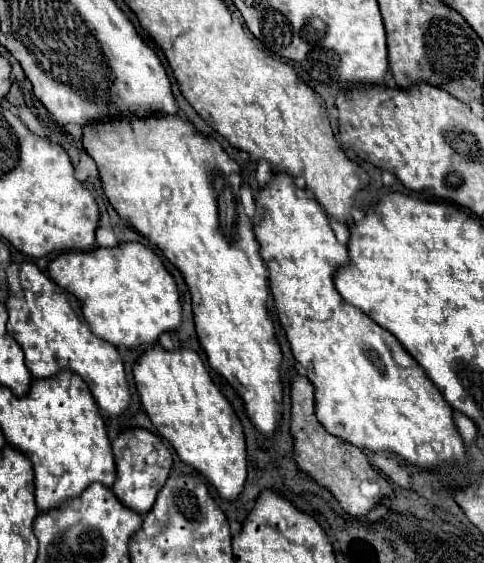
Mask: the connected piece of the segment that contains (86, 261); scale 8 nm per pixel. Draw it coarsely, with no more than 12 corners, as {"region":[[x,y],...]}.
{"region":[[130,241],[64,251],[48,275],[116,347],[182,321],[174,277]]}

